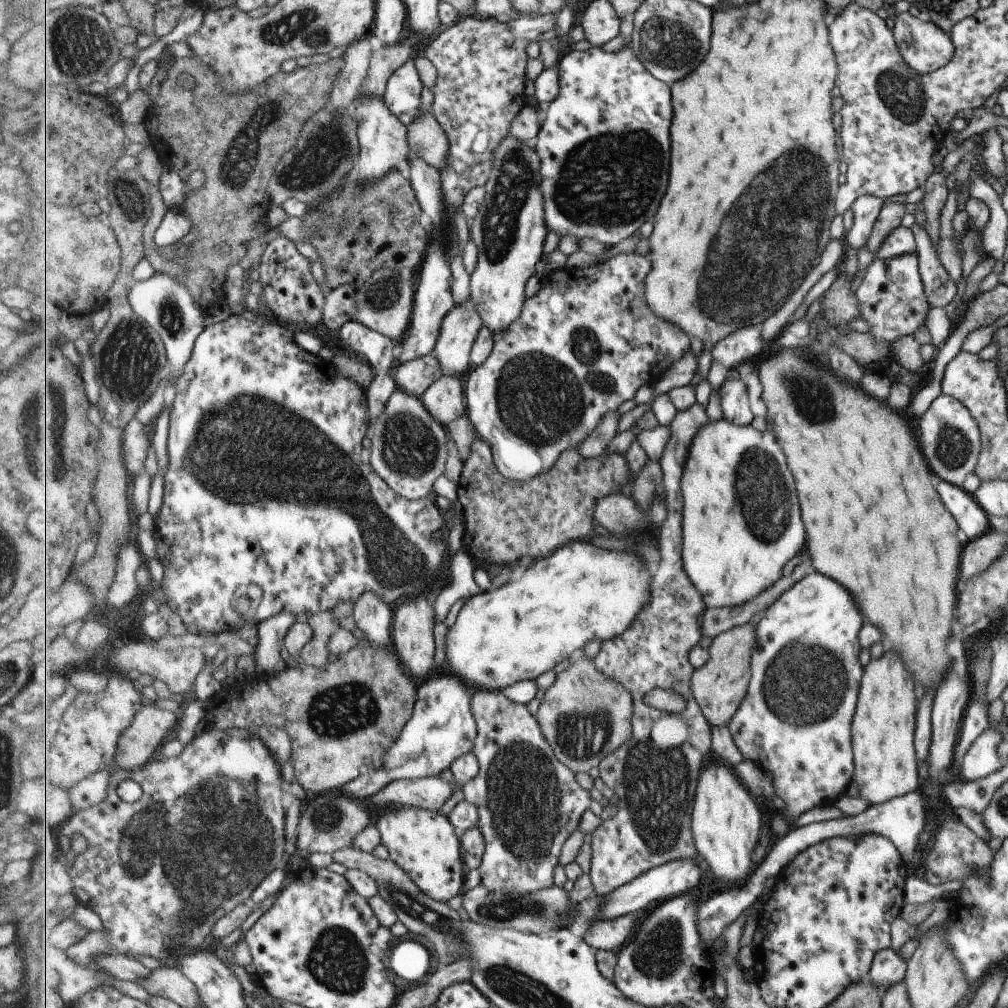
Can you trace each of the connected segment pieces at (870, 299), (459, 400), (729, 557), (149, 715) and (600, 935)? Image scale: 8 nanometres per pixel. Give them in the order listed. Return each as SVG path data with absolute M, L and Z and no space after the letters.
M916 252L890 259L873 259L854 295L860 308L859 317L869 326L868 333L873 342L879 340L887 351L896 338L911 335L921 327L929 310L918 271Z
M445 374L423 394L422 401L434 417L449 425L467 414L466 389L453 374Z
M721 416L707 421L702 430L698 432L695 440L690 446L690 453L686 462L686 473L682 480L683 494L685 502L685 562L687 562L687 572L691 574L695 586L702 592L707 608L723 608L745 605L746 602L753 601L759 594L765 593L770 586L773 586L783 574L783 568L801 554L803 544L805 544L805 528L803 528L803 518L801 518L801 504L797 498L797 488L793 480L793 472L787 464L785 452L777 444L775 436L763 434L751 425L741 426L731 422L727 417Z
M147 705L138 712L121 734L115 764L125 769L140 769L154 760L165 741L175 736L179 713Z
M633 914L614 919L601 919L589 926L583 938L595 950L618 951L617 948L621 948L623 942L633 938L633 930L637 930L638 926Z

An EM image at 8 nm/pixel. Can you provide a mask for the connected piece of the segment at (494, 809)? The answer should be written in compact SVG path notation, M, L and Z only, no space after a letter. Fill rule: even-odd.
M489 689L473 692L473 711L478 719L478 737L473 752L480 760L480 774L463 786L465 798L479 811L479 827L486 838L486 851L479 868L481 884L491 892L518 891L523 895L553 887L553 872L568 836L579 829L583 814L593 808L591 794L579 786L575 773L555 754L542 726L529 708L513 702L505 693Z

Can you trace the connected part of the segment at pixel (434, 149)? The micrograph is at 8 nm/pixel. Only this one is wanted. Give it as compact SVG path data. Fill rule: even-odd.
M431 110L421 113L408 125L408 138L417 156L436 166L440 172L446 167L450 151L449 137Z

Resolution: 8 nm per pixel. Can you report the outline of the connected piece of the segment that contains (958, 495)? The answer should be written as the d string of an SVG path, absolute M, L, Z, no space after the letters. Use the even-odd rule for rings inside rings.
M937 480L937 494L941 502L955 518L959 530L970 540L990 531L984 510L965 489L955 486L947 480Z

